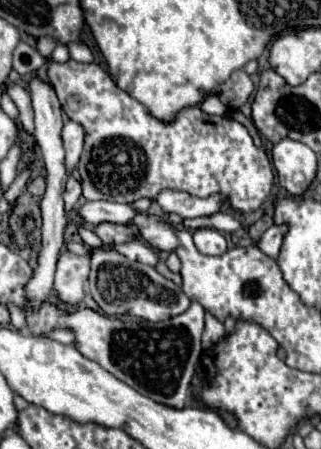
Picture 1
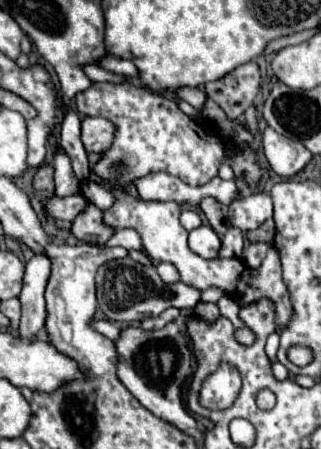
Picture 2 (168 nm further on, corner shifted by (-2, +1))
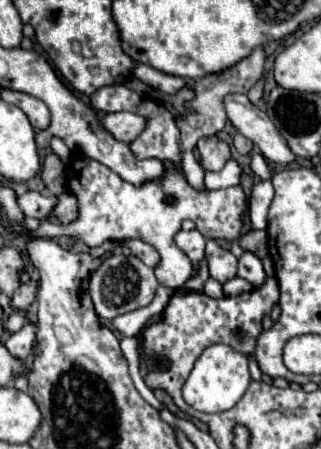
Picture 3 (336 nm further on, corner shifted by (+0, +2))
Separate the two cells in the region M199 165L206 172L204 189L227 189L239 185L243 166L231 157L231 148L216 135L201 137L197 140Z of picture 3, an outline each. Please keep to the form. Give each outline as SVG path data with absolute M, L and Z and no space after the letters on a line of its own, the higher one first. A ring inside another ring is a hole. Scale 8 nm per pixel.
M216 135L201 137L197 140L196 150L199 153L199 165L205 172L220 172L231 159L231 148Z
M231 158L220 172L206 172L204 176L204 189L227 189L239 185L243 172L243 166L237 160Z

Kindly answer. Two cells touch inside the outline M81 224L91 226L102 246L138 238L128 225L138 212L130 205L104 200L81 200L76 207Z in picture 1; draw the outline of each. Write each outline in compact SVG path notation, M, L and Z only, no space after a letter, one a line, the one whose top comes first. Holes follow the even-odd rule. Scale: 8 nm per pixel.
M81 200L76 207L81 224L94 227L101 222L130 224L138 212L130 205L104 200Z
M101 222L91 227L92 232L102 241L102 246L109 244L120 244L138 238L128 227L128 224L114 224L112 222Z

